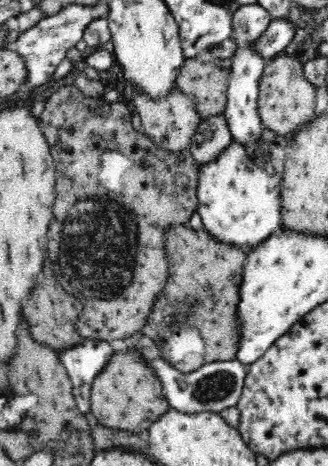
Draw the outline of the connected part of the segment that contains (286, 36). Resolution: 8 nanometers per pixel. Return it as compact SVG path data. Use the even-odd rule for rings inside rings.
M273 18L264 36L254 44L254 47L269 60L280 52L284 52L288 44L292 44L295 33L298 31L290 18Z

